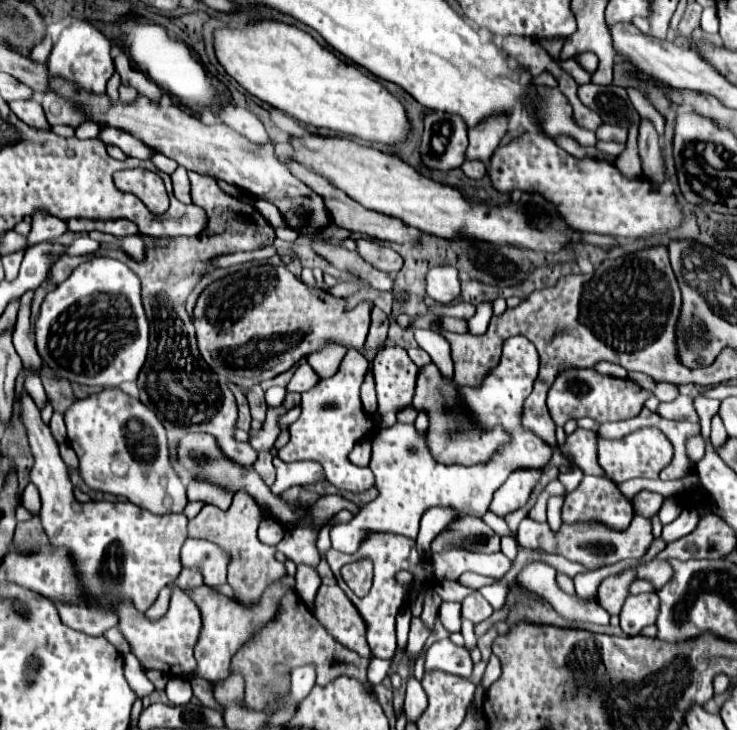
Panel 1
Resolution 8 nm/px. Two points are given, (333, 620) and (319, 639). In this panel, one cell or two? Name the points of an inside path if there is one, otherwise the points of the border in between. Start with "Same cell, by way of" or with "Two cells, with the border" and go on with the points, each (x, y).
Two cells, with the border (313, 612), (318, 621), (322, 622), (326, 631), (333, 635), (336, 641), (345, 645), (348, 649), (356, 651), (361, 657), (371, 659)

